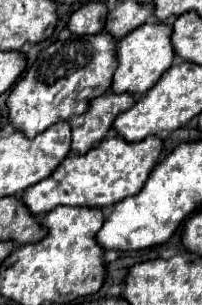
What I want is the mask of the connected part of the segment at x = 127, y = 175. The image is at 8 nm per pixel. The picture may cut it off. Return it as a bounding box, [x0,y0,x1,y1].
[20,134,162,216]

